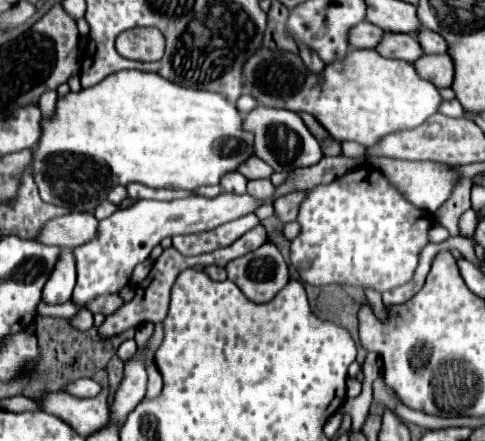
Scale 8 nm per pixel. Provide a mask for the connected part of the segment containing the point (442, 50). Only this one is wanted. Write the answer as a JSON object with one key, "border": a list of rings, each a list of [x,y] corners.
{"border":[[[428,28],[418,32],[418,40],[420,40],[426,54],[448,54],[446,40],[440,34],[436,34],[436,32],[428,30]]]}

